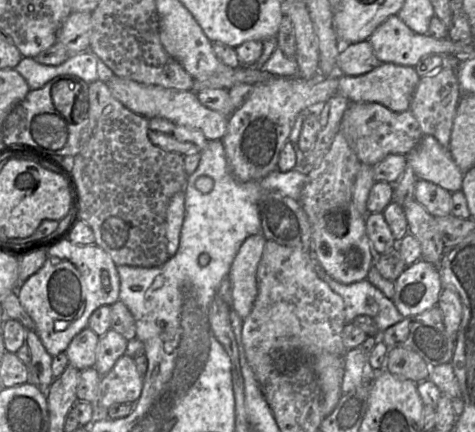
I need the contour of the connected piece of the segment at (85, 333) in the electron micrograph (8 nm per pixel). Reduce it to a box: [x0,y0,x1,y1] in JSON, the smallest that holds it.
[65,327,100,372]

